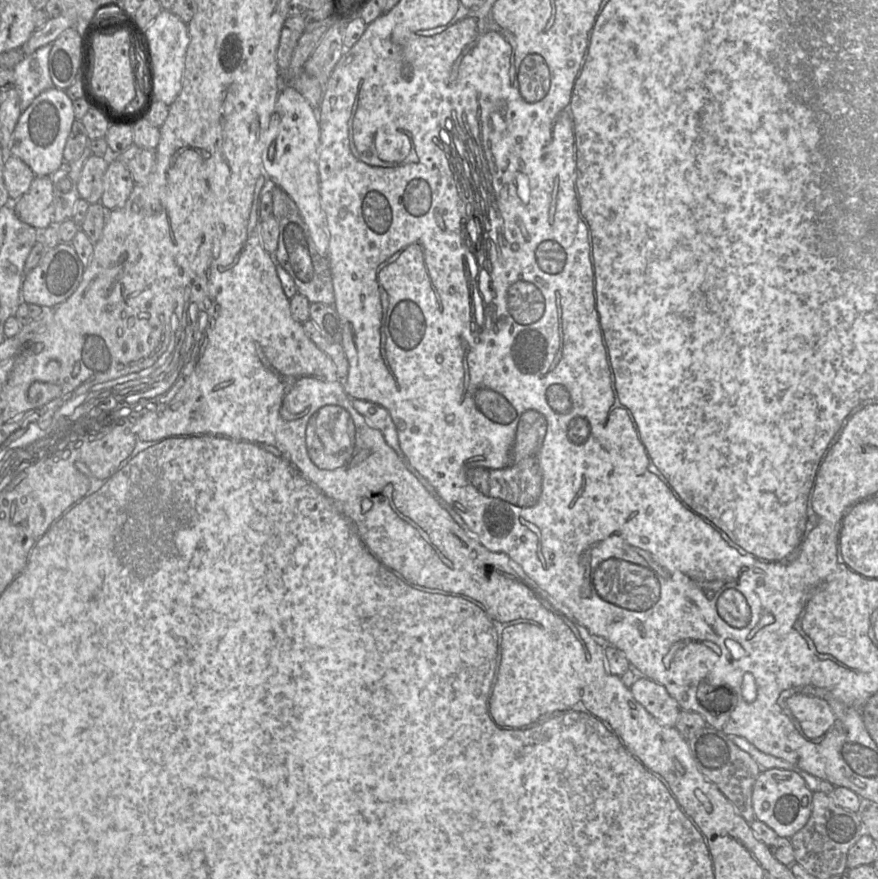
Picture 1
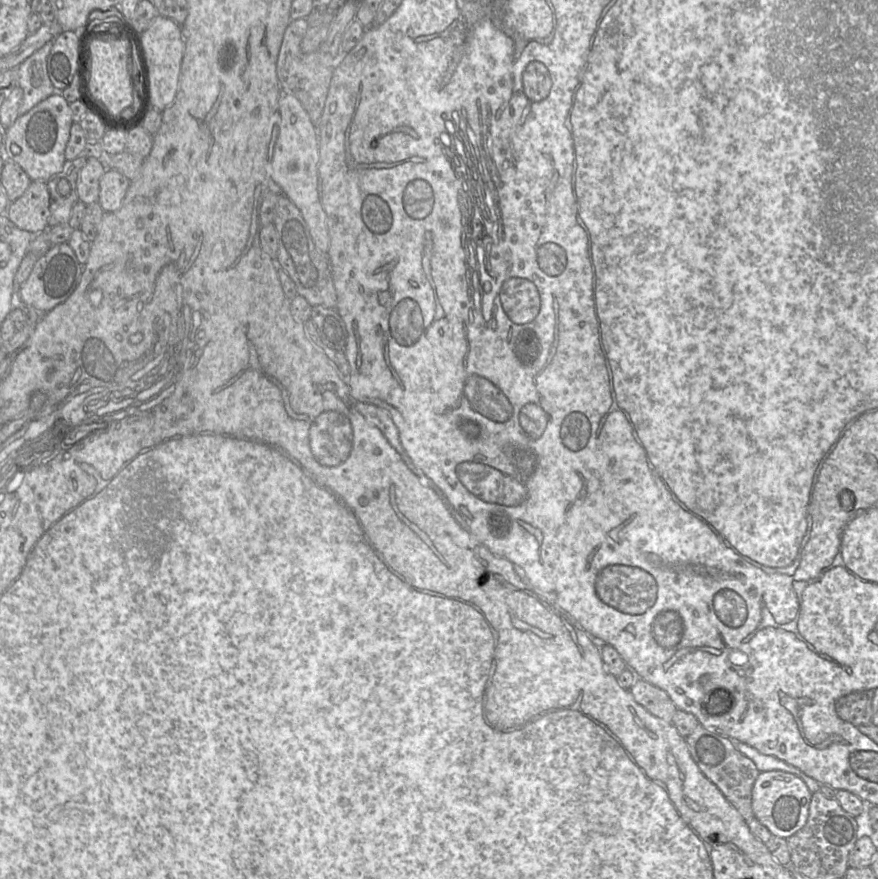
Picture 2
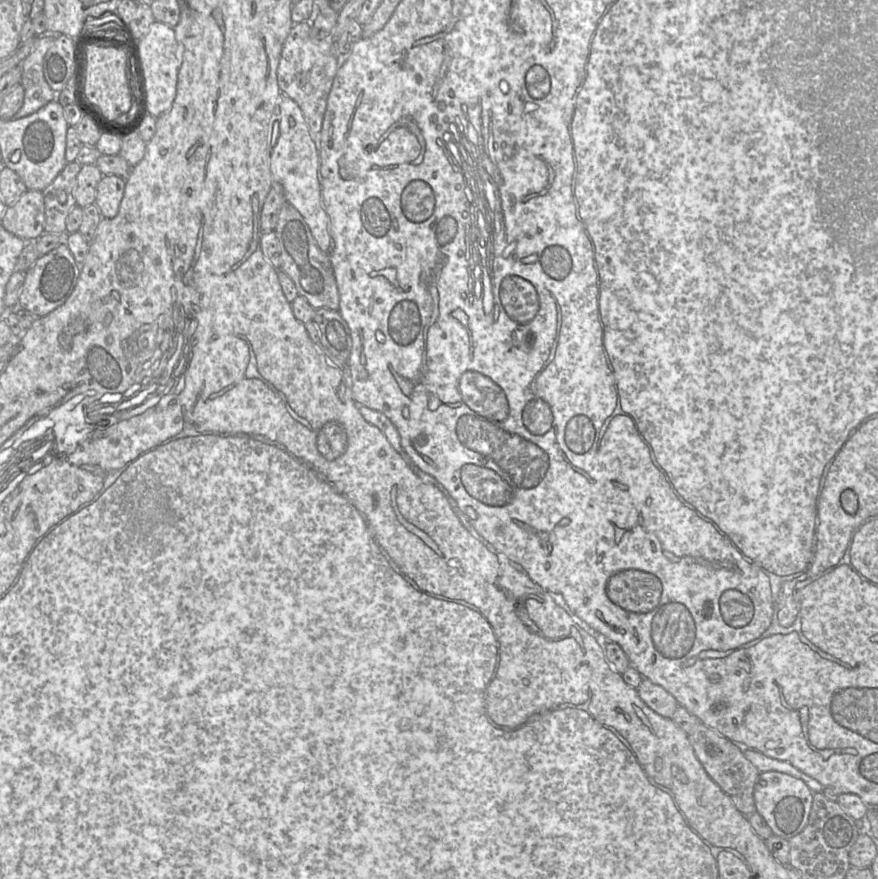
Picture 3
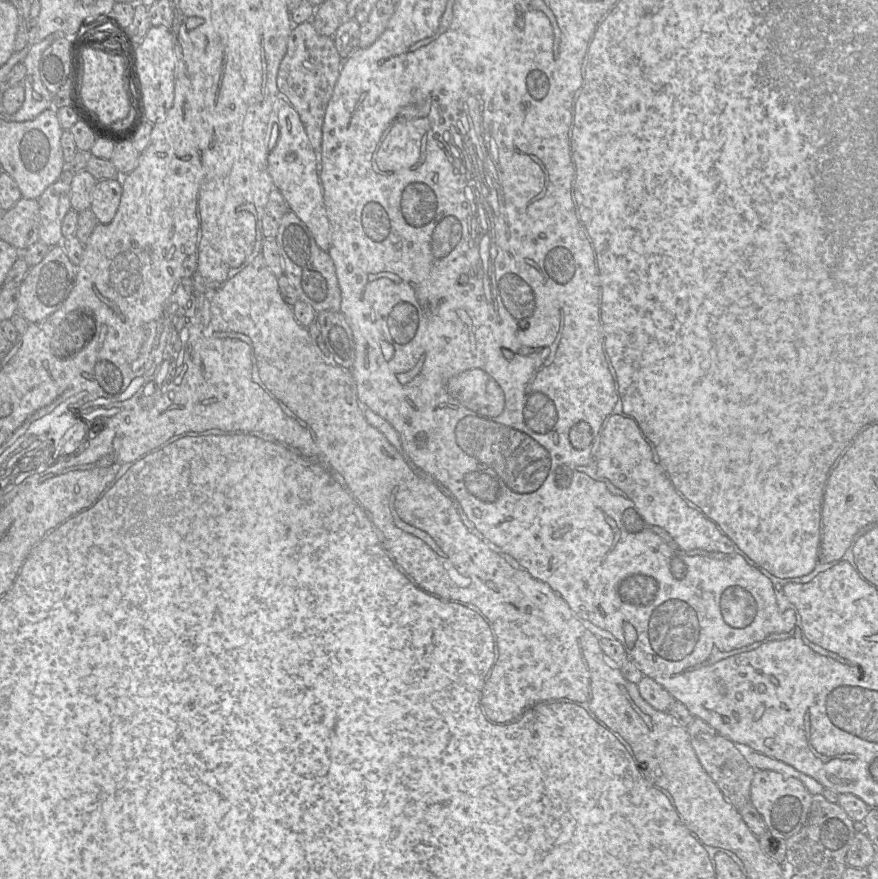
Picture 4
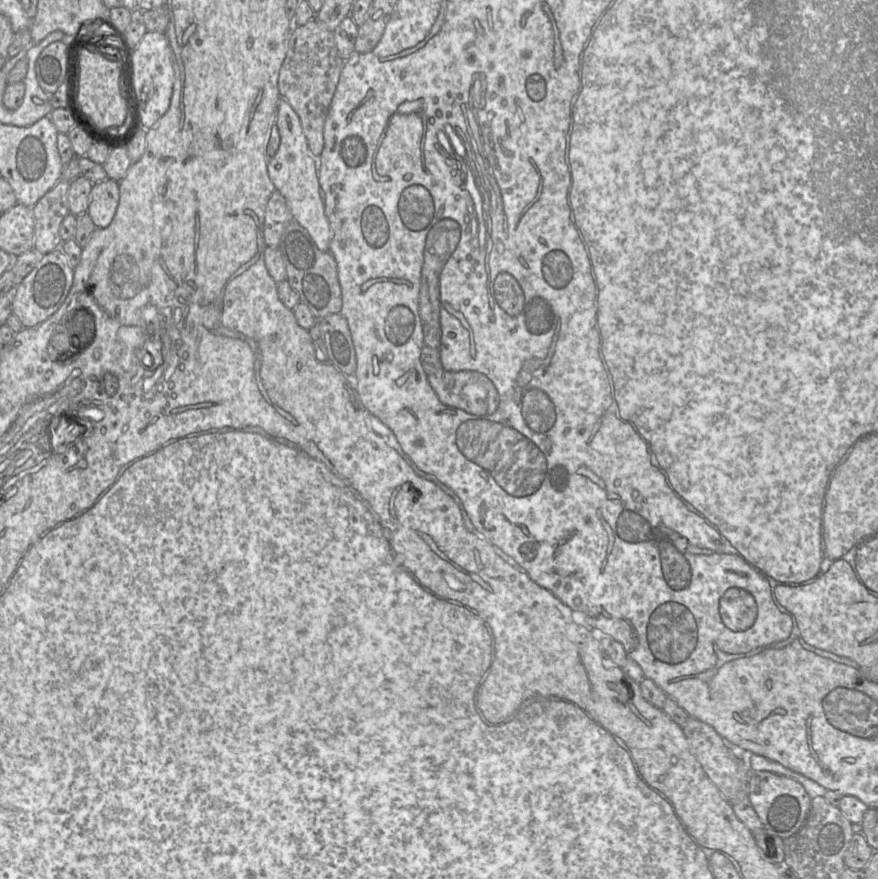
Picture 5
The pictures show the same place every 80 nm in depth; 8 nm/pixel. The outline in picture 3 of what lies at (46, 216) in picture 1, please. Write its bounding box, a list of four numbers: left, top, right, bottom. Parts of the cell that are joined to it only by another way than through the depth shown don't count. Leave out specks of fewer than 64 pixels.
[1,191,45,241]

